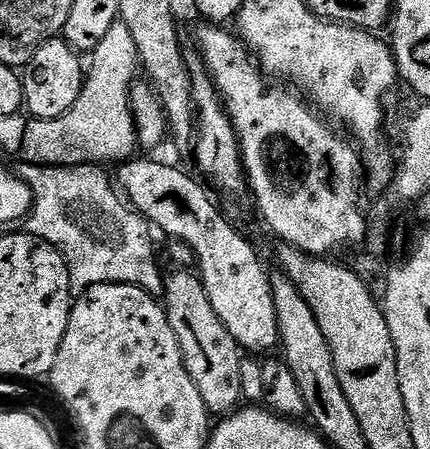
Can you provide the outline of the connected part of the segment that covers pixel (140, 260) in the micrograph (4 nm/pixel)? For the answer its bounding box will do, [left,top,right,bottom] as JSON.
[16,161,166,298]

